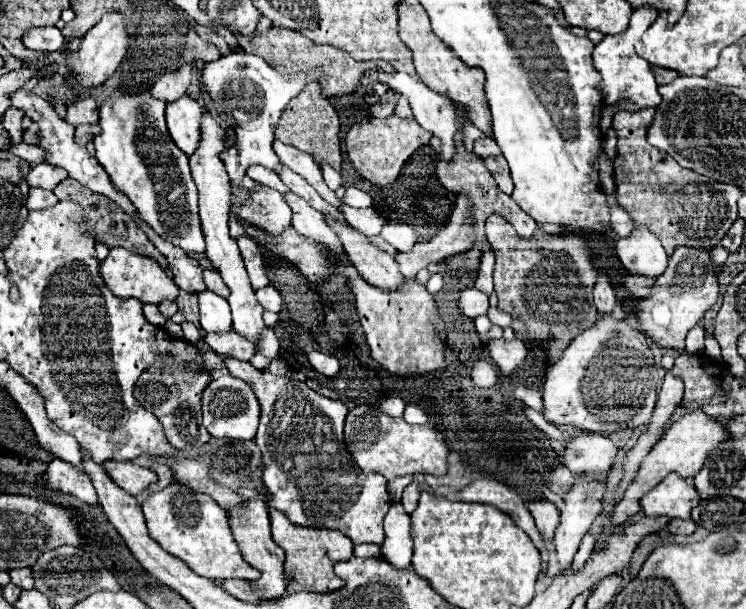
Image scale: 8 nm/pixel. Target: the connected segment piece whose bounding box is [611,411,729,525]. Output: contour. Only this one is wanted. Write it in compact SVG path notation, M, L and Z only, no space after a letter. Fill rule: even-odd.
M693 411L693 413L685 415L685 417L681 417L677 423L673 423L663 433L663 437L655 443L655 447L651 449L651 453L643 459L635 481L627 487L623 499L615 505L613 515L611 515L611 525L621 525L621 523L631 521L641 511L641 505L639 505L641 495L645 495L651 487L655 487L659 481L663 481L663 477L667 477L669 473L677 473L683 479L693 477L695 473L699 473L699 469L701 469L705 457L709 455L709 451L715 449L727 437L729 435L727 435L725 427L719 425L715 419L707 417L703 411Z

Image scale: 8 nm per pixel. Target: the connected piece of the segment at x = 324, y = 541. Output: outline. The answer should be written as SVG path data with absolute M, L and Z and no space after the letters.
M277 509L269 511L271 515L271 531L273 541L285 551L285 579L287 593L291 593L291 579L297 583L299 591L315 591L315 593L331 593L343 587L343 579L333 573L333 565L339 561L349 561L353 557L353 543L349 537L335 529L309 529L297 527L287 521L283 513Z

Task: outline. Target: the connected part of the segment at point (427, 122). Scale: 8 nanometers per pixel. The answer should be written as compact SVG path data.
M393 73L393 79L395 79L395 89L409 99L417 123L425 131L441 139L441 157L445 161L451 161L455 153L453 137L459 129L457 113L451 109L451 101L431 91L425 83L419 83L407 73Z

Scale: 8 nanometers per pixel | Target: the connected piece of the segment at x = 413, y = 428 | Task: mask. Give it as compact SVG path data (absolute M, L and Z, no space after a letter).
M361 405L349 411L345 419L345 445L363 473L375 471L385 479L403 477L409 473L447 473L449 448L440 433L428 424L409 425L405 419L395 419L377 407Z

